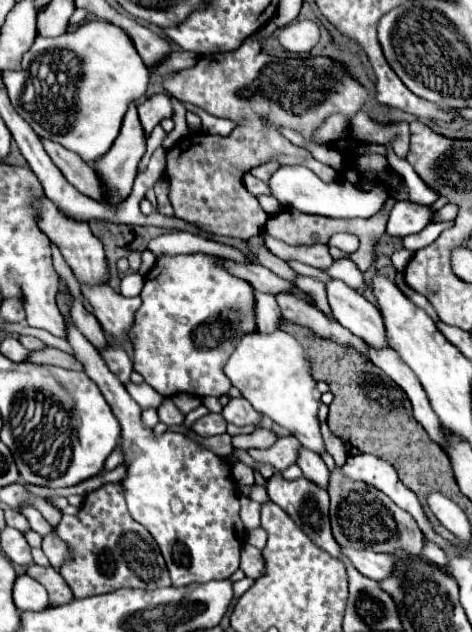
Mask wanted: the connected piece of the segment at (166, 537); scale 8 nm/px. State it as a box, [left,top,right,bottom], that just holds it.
[56,280,244,586]

